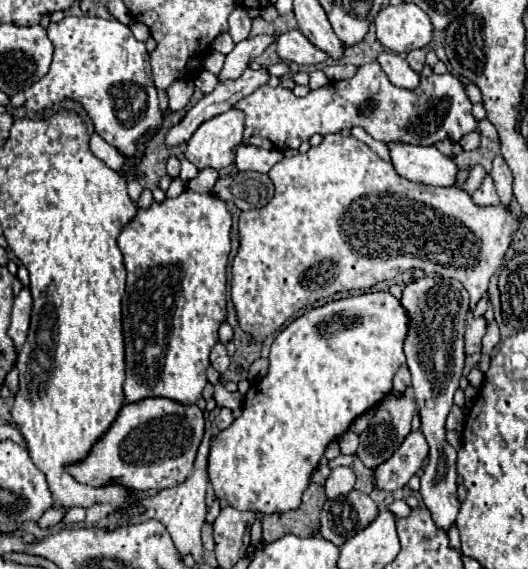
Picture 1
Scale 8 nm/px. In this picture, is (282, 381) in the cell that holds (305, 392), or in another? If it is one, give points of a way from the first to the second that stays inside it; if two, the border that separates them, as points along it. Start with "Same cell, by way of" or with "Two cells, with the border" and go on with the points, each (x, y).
Same cell, by way of (293, 397)

